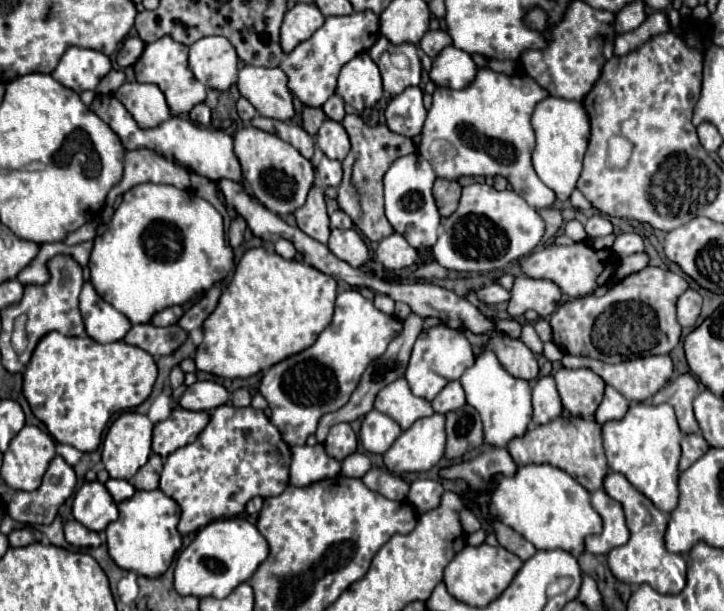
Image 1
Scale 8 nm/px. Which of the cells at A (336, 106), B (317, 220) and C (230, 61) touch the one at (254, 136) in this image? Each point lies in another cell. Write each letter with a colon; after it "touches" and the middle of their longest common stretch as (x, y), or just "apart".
A: apart
B: touches (305, 200)
C: apart

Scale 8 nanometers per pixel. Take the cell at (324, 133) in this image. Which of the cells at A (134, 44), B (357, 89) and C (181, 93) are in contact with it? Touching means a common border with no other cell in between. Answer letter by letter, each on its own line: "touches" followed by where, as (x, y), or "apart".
A: apart
B: apart
C: apart

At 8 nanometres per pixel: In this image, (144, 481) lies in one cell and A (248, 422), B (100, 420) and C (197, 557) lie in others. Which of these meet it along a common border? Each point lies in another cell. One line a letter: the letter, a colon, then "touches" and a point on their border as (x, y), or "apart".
A: touches (160, 474)
B: apart
C: apart

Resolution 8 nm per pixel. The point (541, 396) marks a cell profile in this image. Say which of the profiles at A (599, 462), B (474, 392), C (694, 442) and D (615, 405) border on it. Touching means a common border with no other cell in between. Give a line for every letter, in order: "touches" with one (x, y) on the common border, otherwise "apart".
A: touches (548, 421)
B: touches (531, 403)
C: apart
D: apart

